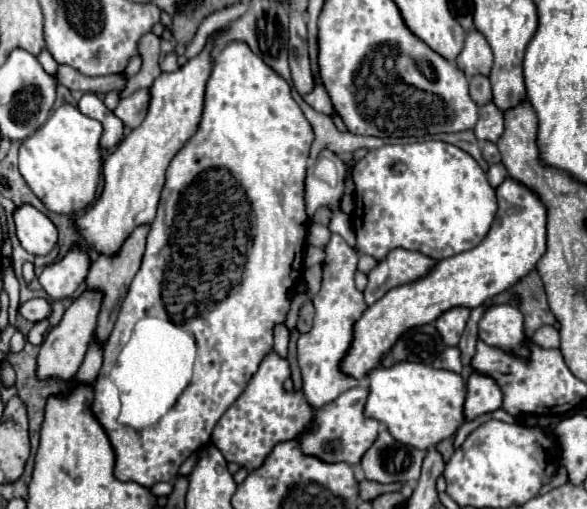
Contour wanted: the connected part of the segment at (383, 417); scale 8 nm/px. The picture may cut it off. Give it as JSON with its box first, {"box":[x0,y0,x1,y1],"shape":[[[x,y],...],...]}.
{"box":[365,361,465,449],"shape":[[[401,361],[393,367],[375,367],[369,371],[369,407],[365,403],[365,417],[387,425],[389,433],[403,445],[417,449],[431,449],[439,441],[455,435],[463,421],[465,383],[461,375],[445,369],[435,369],[425,363]]]}

